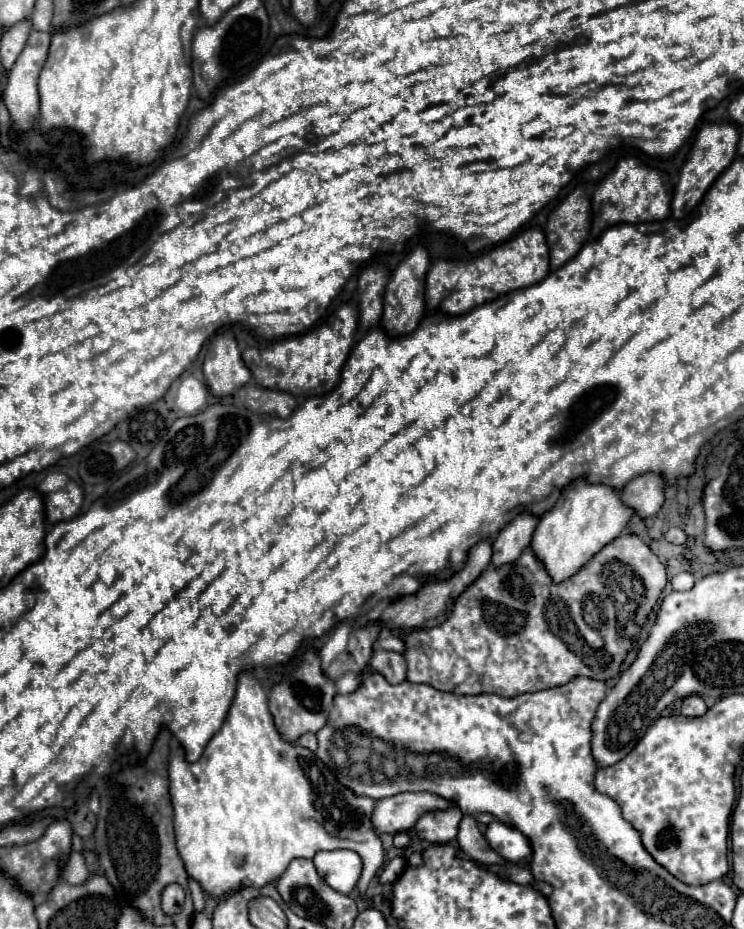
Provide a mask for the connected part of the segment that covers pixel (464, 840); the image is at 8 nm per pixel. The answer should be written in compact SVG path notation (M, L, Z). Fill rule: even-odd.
M465 814L465 816L461 818L457 842L459 842L461 850L463 850L471 860L475 860L475 862L481 864L481 866L503 864L503 862L505 862L505 860L503 860L501 856L497 856L495 850L485 842L483 834L481 834L479 828L477 828L475 818L469 816L469 814Z

